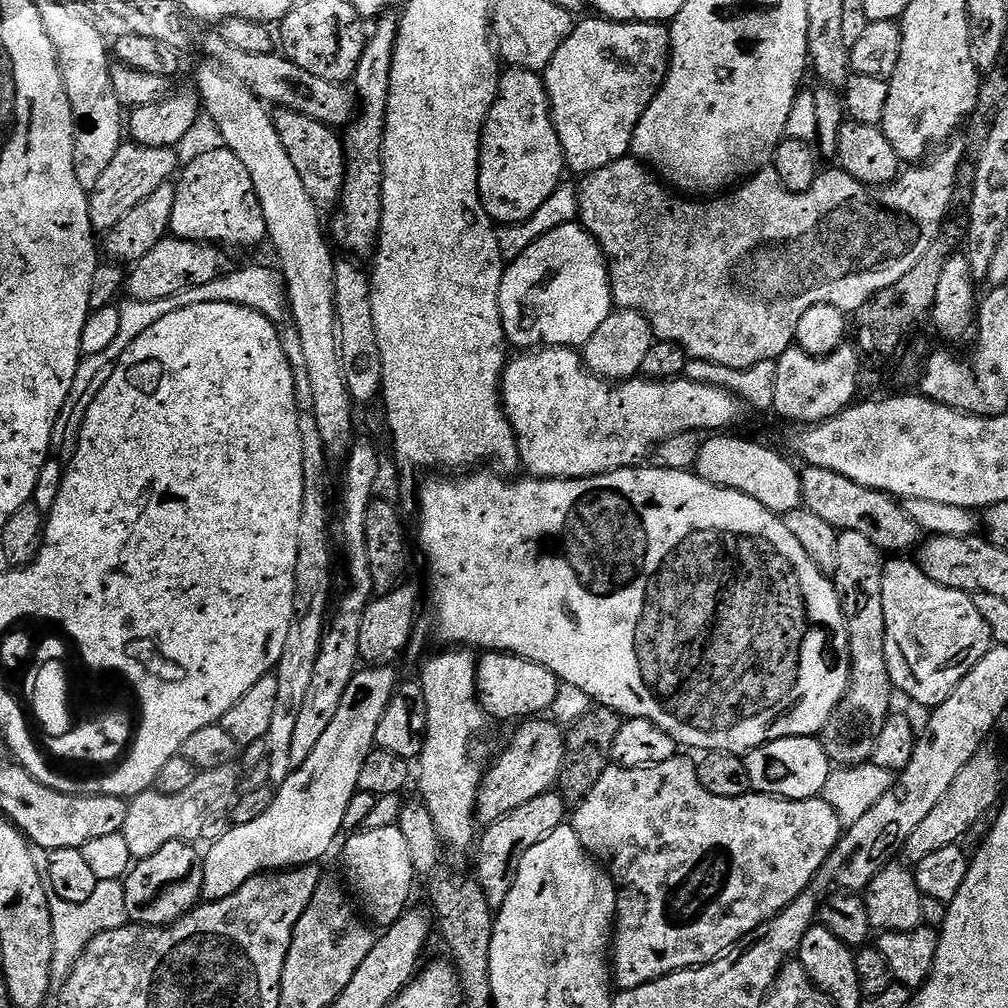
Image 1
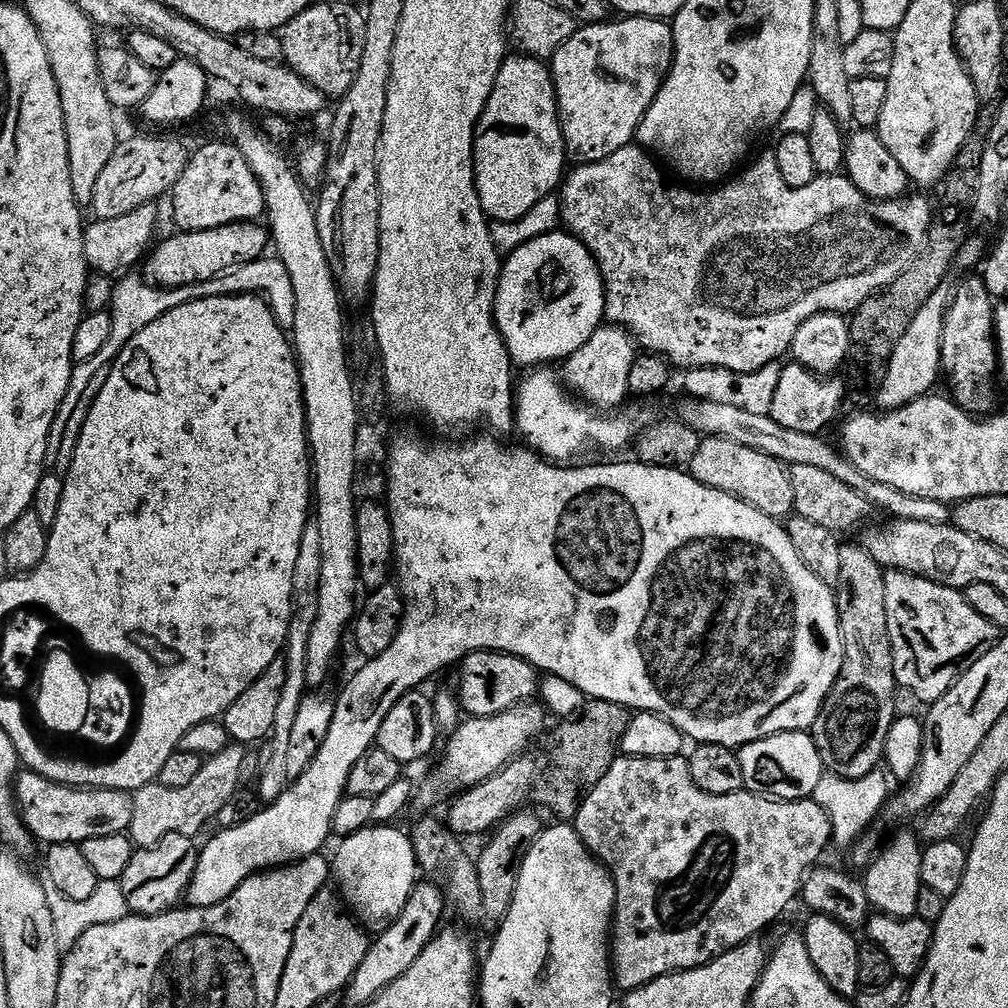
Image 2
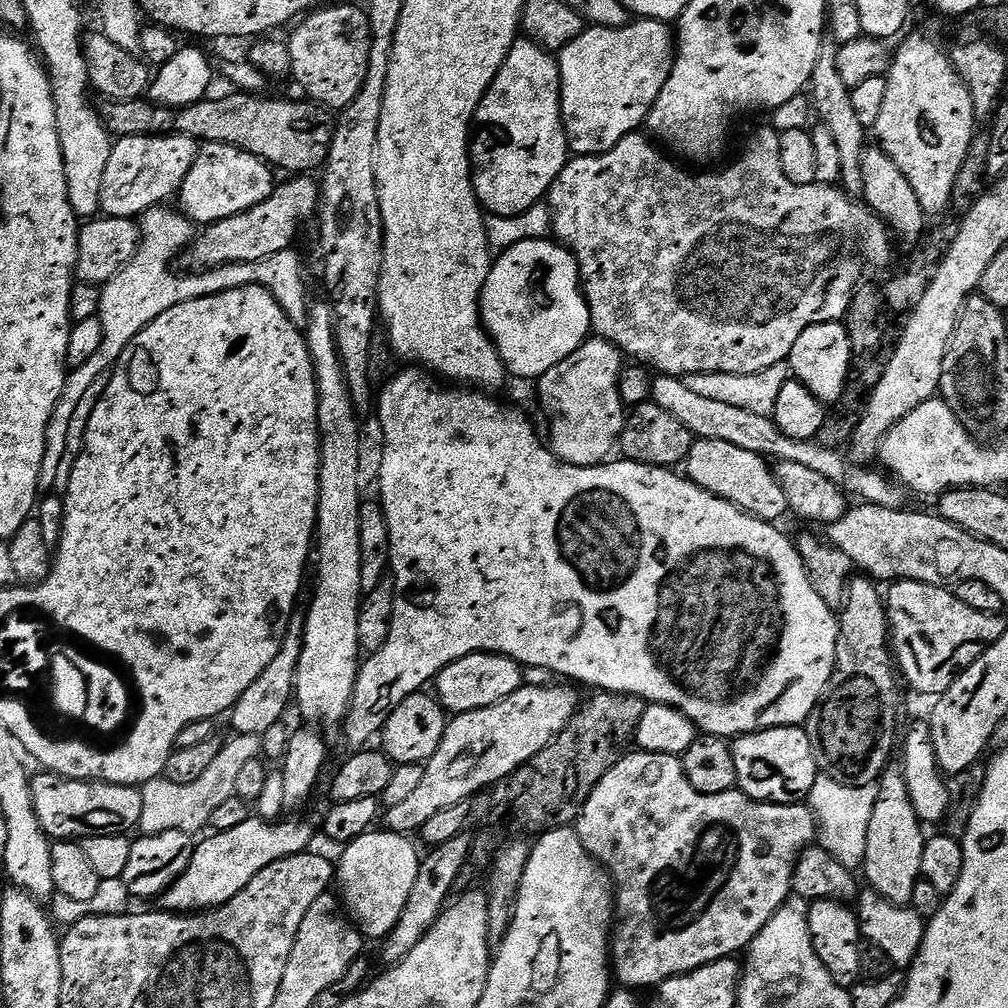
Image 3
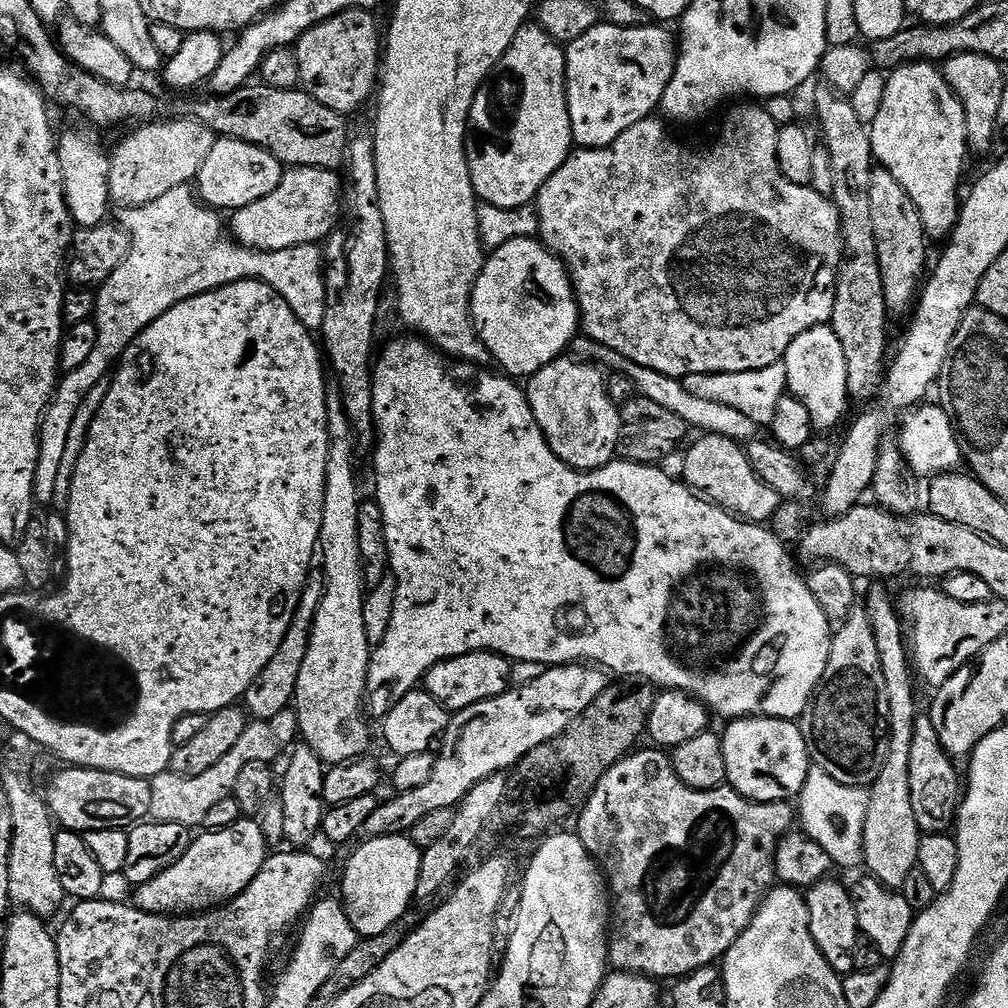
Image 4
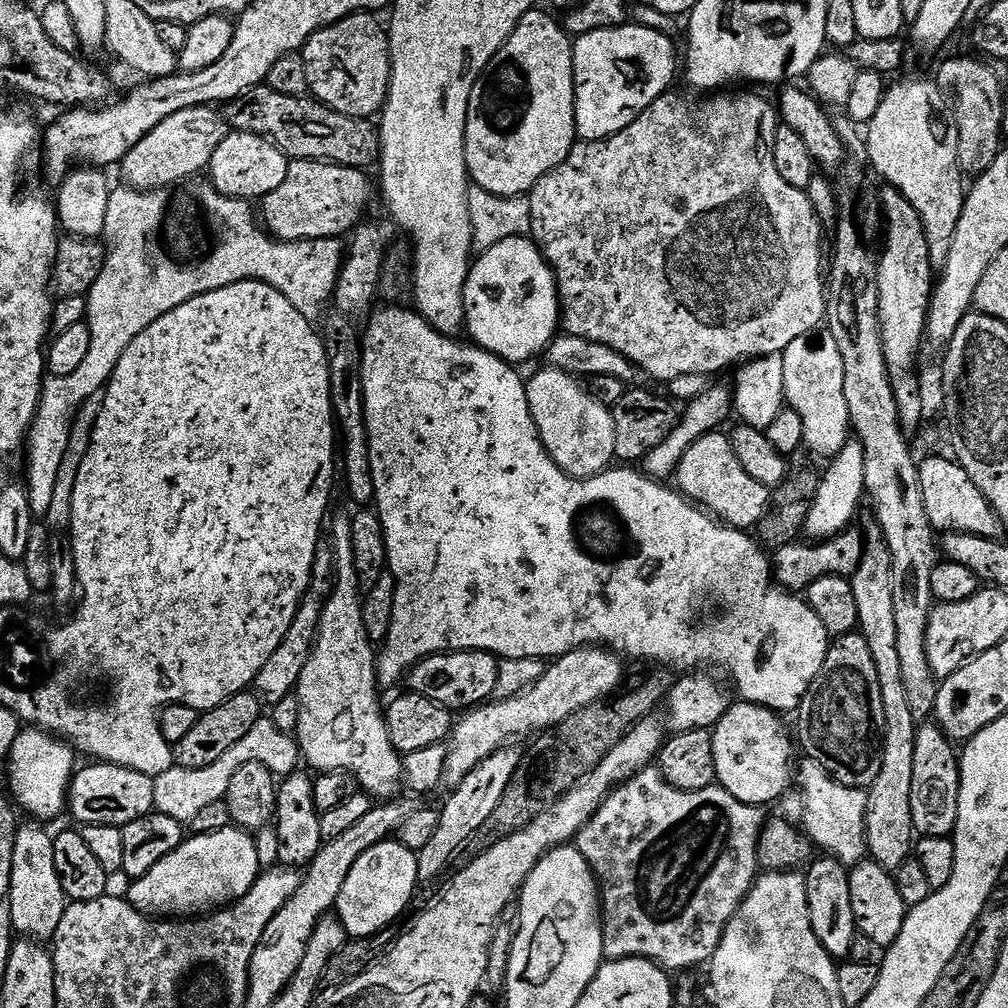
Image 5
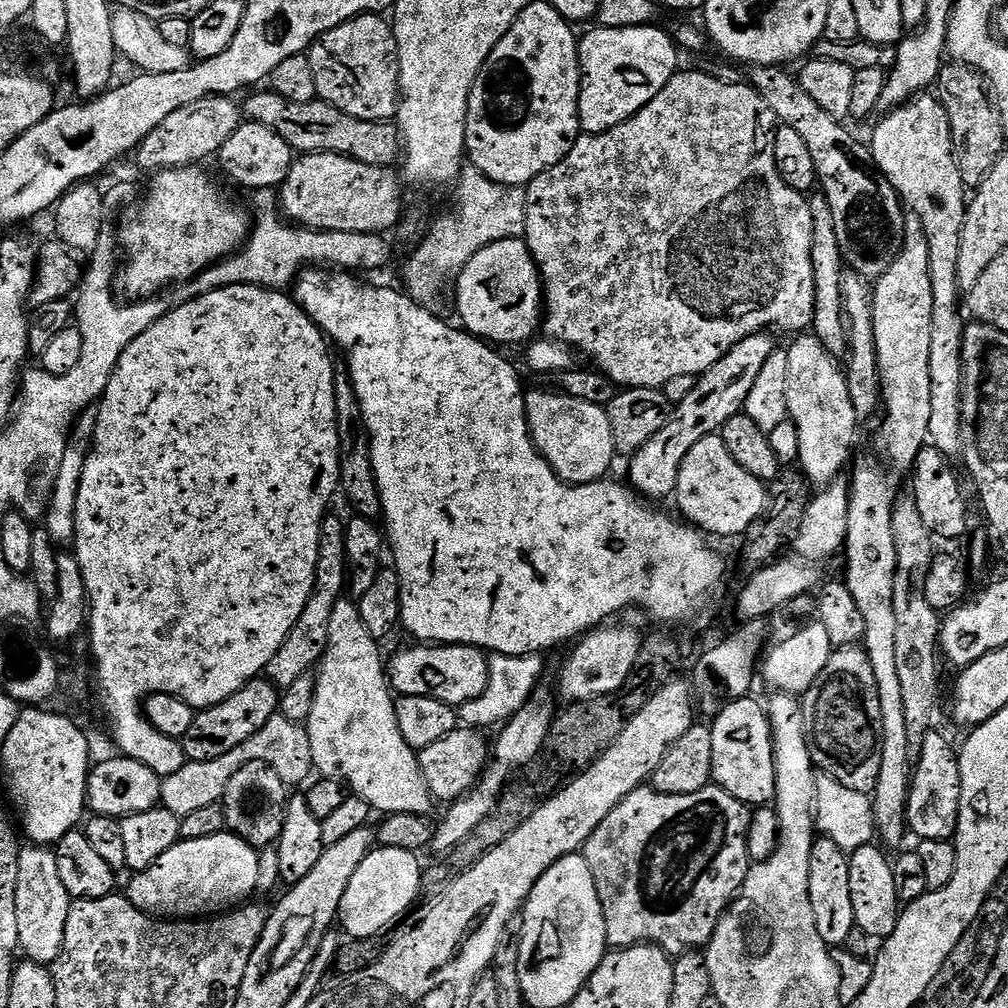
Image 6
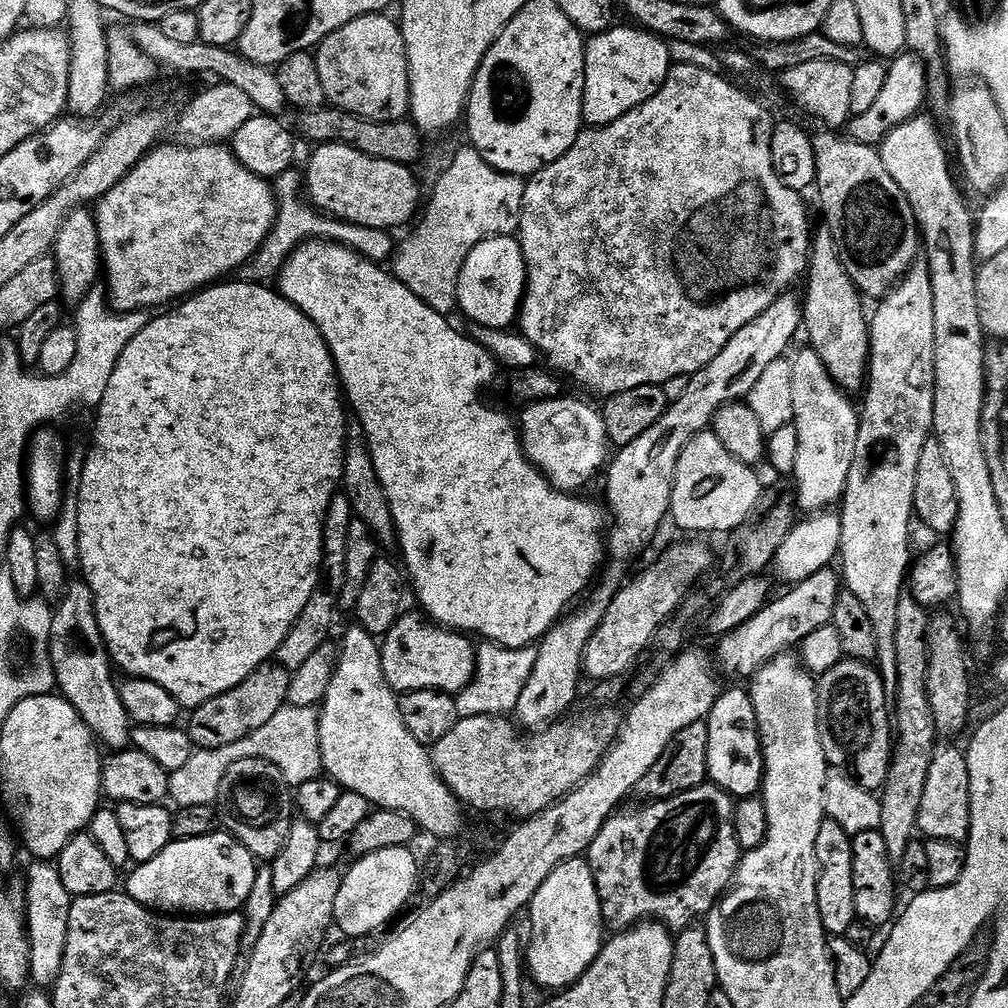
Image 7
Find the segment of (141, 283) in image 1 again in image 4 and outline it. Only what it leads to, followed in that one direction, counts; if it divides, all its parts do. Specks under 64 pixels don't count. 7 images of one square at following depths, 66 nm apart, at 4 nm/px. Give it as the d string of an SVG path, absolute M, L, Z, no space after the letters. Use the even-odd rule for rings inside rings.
M289 167L282 182L266 198L258 198L258 202L250 202L250 206L231 213L231 235L237 244L256 252L290 250L294 246L327 241L342 215L342 180L336 175L330 168Z

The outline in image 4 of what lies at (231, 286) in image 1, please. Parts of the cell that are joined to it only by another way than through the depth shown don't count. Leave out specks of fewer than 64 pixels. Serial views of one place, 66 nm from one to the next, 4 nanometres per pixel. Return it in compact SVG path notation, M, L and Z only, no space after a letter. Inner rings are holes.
M187 184L174 186L174 190L162 194L162 198L154 198L154 202L146 202L146 206L120 208L118 214L120 227L128 231L130 250L118 270L114 270L114 274L110 274L96 292L94 323L98 330L98 343L86 363L59 381L40 426L35 499L46 506L52 504L58 466L66 451L75 412L85 407L87 400L84 399L95 390L96 384L105 383L124 351L139 338L140 333L162 318L166 310L198 294L225 288L239 280L260 280L284 299L286 306L294 310L298 322L302 322L309 332L319 333L324 326L326 290L324 253L320 244L303 244L273 252L256 252L237 244L226 231L225 221L224 224L220 221L221 213L203 203Z

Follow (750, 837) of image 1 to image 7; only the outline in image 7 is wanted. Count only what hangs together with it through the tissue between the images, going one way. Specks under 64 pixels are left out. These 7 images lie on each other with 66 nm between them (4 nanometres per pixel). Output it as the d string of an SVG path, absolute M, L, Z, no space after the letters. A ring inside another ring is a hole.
M705 782L694 790L683 792L669 800L648 802L640 807L644 808L638 809L637 812L624 812L625 810L620 810L609 816L607 822L602 826L602 830L598 830L598 838L594 838L594 842L586 853L587 862L592 867L592 873L594 874L598 898L602 904L605 925L609 929L616 928L612 930L627 930L635 928L637 924L649 920L657 924L663 924L669 930L691 928L697 922L703 921L708 913L720 903L720 897L731 889L736 879L736 868L740 864L742 853L738 846L738 838L734 834L733 797L723 792L721 788L717 788L715 784Z

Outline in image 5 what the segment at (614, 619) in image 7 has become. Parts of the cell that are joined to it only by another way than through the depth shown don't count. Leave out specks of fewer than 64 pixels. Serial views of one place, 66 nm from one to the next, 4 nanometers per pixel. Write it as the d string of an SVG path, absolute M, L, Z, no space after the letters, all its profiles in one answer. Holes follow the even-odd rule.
M604 646L574 648L564 656L555 657L547 665L544 676L519 696L508 700L496 698L465 711L461 715L464 717L455 721L446 748L443 783L448 784L449 789L458 787L486 758L490 758L499 748L516 742L519 736L543 734L549 728L558 727L566 718L570 718L570 714L590 706L596 700L611 697L621 687L620 679L624 676L619 659L621 657L615 651Z

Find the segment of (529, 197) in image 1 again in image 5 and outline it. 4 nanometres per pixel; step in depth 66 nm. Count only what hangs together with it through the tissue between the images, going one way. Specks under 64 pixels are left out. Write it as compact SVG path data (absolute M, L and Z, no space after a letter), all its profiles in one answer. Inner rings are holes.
M533 10L527 12L525 16L518 22L518 26L514 26L514 30L510 34L510 38L506 38L506 42L502 46L502 50L498 50L498 54L494 54L494 58L486 66L486 70L480 75L480 81L474 86L474 90L470 94L470 106L468 107L468 117L466 118L466 134L464 135L464 153L466 154L466 166L471 183L475 187L486 190L495 196L527 196L531 192L532 187L542 179L546 174L550 174L562 162L566 162L566 158L571 154L572 149L578 143L576 135L576 119L574 118L574 102L576 101L576 87L574 86L574 54L572 46L573 37L569 36L568 31L564 29L563 23L559 19L555 20L551 16L553 13L539 12Z

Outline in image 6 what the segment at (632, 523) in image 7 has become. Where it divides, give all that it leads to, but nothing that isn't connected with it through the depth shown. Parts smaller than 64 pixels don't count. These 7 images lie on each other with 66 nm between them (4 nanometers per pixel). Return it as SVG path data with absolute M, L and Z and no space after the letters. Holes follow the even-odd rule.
M771 335L748 336L714 366L710 366L710 370L703 372L695 386L688 389L686 398L682 398L682 402L673 407L666 426L662 426L658 434L651 436L637 452L632 453L627 461L626 480L641 497L652 502L660 502L656 500L663 496L671 497L676 491L682 458L686 458L686 454L694 450L702 438L717 435L730 418L744 412L750 390L754 390L754 382L758 379L758 374L762 374L762 366L766 366L770 354L778 348L778 344L768 336Z

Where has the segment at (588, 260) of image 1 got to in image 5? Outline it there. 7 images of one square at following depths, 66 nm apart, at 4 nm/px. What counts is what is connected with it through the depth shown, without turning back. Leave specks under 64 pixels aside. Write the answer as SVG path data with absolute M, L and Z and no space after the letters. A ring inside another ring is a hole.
M522 236L506 238L506 242L490 246L490 250L479 253L471 261L464 287L464 323L467 335L472 335L469 336L471 343L477 348L485 348L490 354L513 366L521 366L527 360L534 359L539 352L541 355L547 349L548 343L556 339L562 324L556 275L531 239Z

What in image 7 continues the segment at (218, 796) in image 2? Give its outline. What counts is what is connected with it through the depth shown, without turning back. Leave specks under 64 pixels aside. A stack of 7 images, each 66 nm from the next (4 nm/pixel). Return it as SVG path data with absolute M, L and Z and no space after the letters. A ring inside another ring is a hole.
M286 706L262 726L262 730L254 730L242 742L234 742L234 746L222 746L218 750L205 748L193 751L190 762L182 766L182 770L171 773L168 777L168 795L171 803L185 808L186 806L215 805L218 798L218 786L222 778L226 778L226 770L234 766L234 762L242 762L242 758L258 758L270 762L284 775L284 781L290 786L298 786L302 782L310 782L321 775L324 763L320 753L320 714L313 708L294 708Z

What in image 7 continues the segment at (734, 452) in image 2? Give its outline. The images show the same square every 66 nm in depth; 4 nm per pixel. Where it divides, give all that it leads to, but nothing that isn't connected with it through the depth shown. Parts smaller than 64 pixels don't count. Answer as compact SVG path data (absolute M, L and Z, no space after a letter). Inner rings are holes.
M712 431L699 432L693 440L686 442L682 454L678 458L678 466L674 470L672 479L672 510L670 520L673 520L684 532L723 532L729 534L747 521L752 511L756 510L756 503L762 491L762 483L755 476L753 469L746 464L740 464L718 442Z

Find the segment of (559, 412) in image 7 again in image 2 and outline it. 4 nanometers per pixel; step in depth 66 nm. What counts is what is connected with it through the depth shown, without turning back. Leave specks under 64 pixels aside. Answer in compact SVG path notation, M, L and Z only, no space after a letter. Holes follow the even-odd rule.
M601 326L598 330L594 330L594 334L590 334L582 350L574 350L574 354L563 361L562 383L569 393L575 394L593 409L619 409L627 401L624 399L629 399L630 370L637 355L638 345L625 328Z

